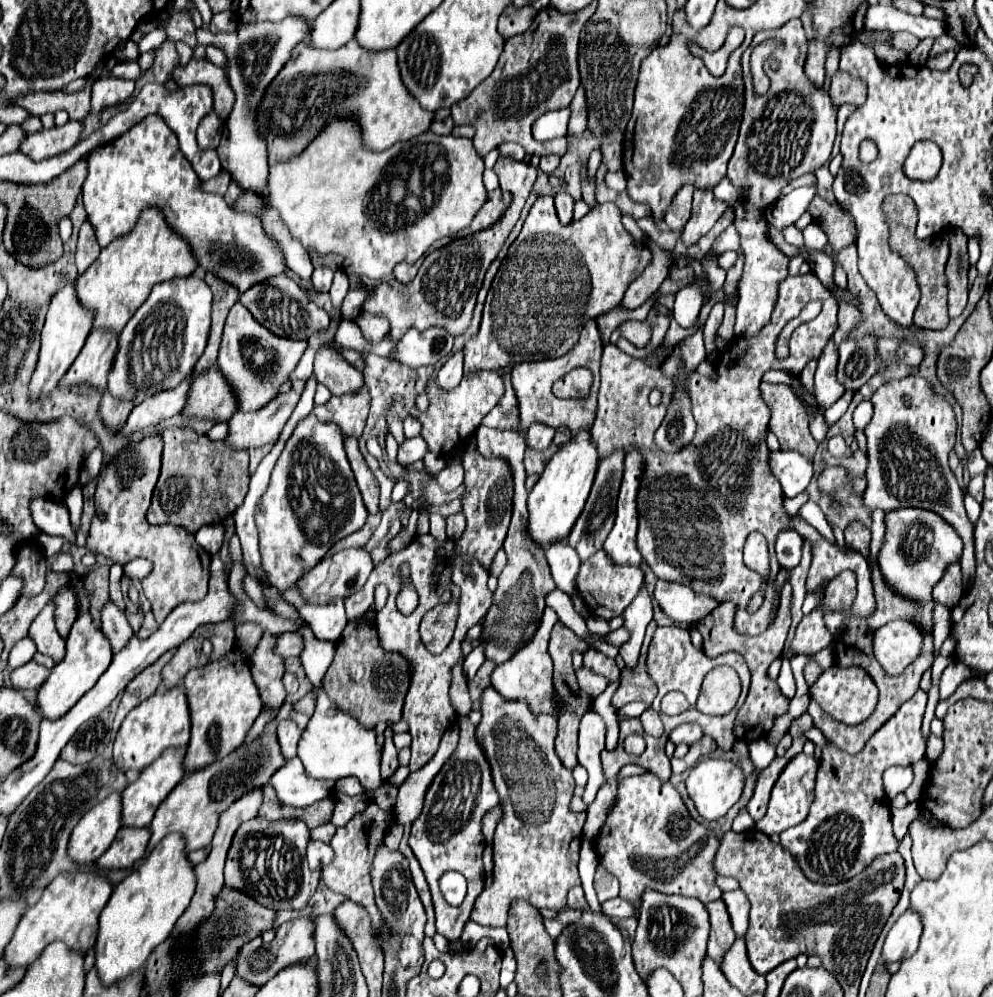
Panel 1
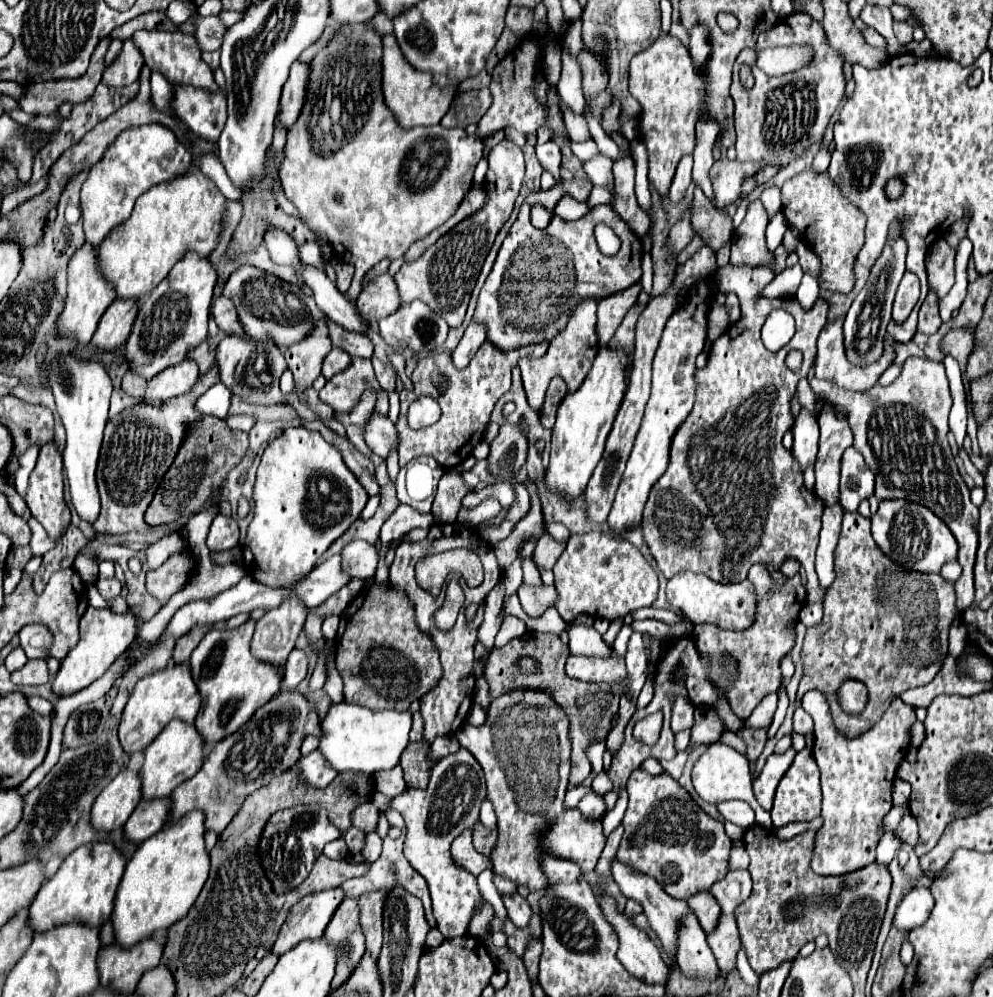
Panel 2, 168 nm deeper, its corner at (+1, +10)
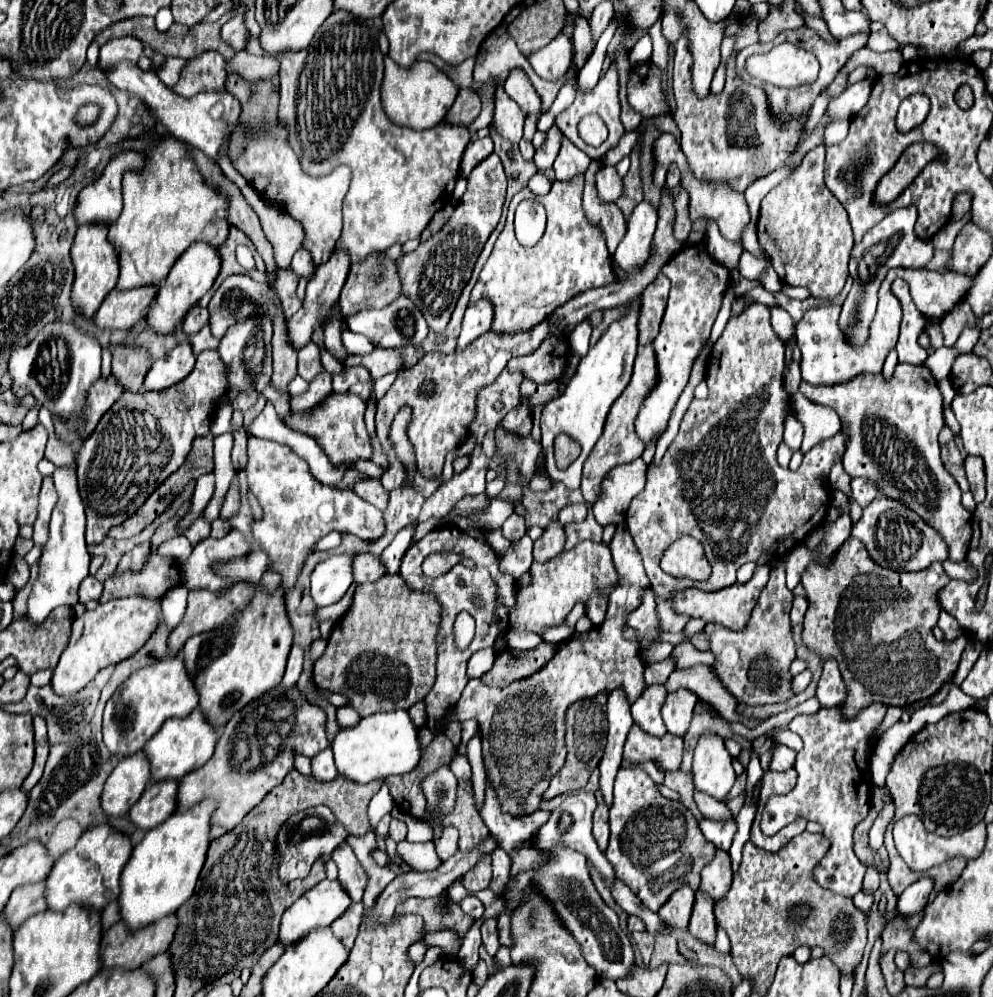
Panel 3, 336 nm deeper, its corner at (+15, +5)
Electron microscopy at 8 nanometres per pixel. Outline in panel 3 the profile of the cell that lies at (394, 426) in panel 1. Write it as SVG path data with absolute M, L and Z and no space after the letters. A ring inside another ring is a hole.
M320 372L308 386L308 390L300 396L294 396L290 406L292 410L296 412L302 412L302 410L308 410L308 408L314 408L318 406L324 398L328 398L332 394L332 374L330 372Z

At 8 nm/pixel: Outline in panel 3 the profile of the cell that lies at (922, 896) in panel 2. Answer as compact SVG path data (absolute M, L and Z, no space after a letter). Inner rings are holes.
M920 878L914 884L910 884L900 896L896 904L898 918L908 918L912 914L922 912L922 908L928 902L928 894L932 892L932 880L930 878Z

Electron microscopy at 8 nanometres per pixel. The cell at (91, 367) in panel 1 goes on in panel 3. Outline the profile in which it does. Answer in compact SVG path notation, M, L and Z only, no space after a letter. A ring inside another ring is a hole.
M142 286L134 290L112 290L98 312L94 314L94 324L102 330L126 330L132 328L150 306L156 294L156 286Z

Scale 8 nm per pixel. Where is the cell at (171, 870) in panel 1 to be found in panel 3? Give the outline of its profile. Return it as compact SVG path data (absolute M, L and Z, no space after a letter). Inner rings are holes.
M208 800L208 802L200 802L200 804L192 806L190 810L174 812L166 822L162 822L160 826L148 830L146 836L142 838L142 842L138 842L134 846L132 856L130 856L130 860L126 862L126 866L124 866L122 874L120 874L120 894L118 894L120 916L122 916L122 922L130 930L144 928L148 924L158 922L160 918L166 918L166 916L174 914L192 896L198 874L200 874L200 870L204 866L204 860L206 860L208 844L210 844L208 818L212 814L212 806L216 806L216 802Z

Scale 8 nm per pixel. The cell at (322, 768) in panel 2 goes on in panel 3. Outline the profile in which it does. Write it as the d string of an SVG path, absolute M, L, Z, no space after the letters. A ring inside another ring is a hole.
M322 750L320 754L316 754L312 758L312 778L314 780L332 780L336 778L336 768L334 768L334 762L332 762L332 750Z

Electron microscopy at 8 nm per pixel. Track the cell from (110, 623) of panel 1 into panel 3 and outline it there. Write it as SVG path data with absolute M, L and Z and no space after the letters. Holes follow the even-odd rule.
M88 576L82 584L80 584L80 602L90 602L90 600L98 600L102 594L102 582L98 582L94 576Z

